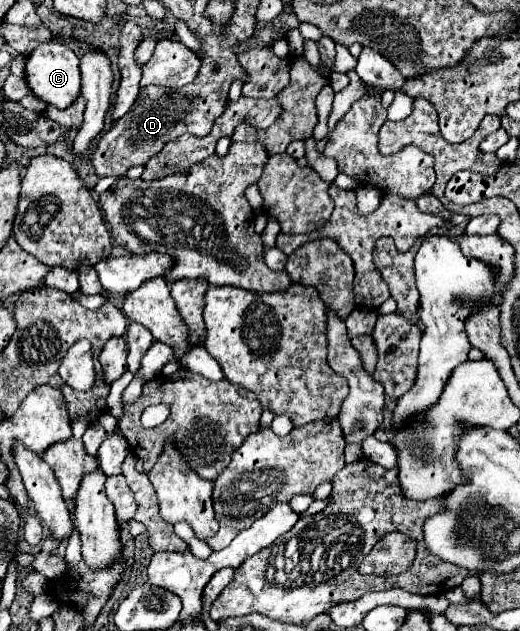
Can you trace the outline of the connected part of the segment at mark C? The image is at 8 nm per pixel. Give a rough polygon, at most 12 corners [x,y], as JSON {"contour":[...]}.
{"contour":[[61,34],[27,58],[29,90],[59,110],[81,94],[79,56]]}

